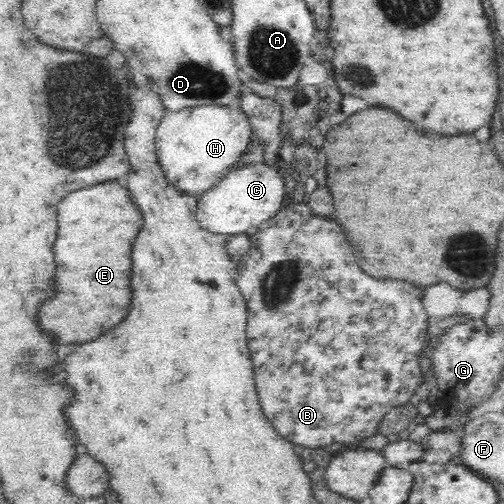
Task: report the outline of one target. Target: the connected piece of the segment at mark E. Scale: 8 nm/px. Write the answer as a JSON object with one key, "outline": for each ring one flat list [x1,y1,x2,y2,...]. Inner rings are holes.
{"outline":[[110,180,68,194,58,206,56,298,42,304,40,326,60,344,96,340,120,324,132,306,132,244,144,226,142,212,120,180],[92,328,92,330,88,330]]}

